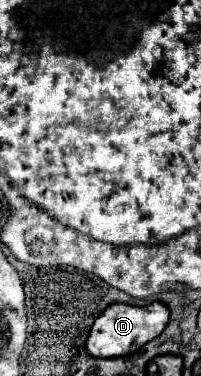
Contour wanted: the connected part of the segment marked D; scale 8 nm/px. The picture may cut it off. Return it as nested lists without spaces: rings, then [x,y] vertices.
[[[152,302],[148,306],[128,306],[128,304],[112,304],[108,306],[94,322],[86,348],[92,356],[98,358],[112,358],[112,356],[126,356],[142,348],[146,342],[154,340],[162,334],[170,320],[170,310],[162,302]]]

